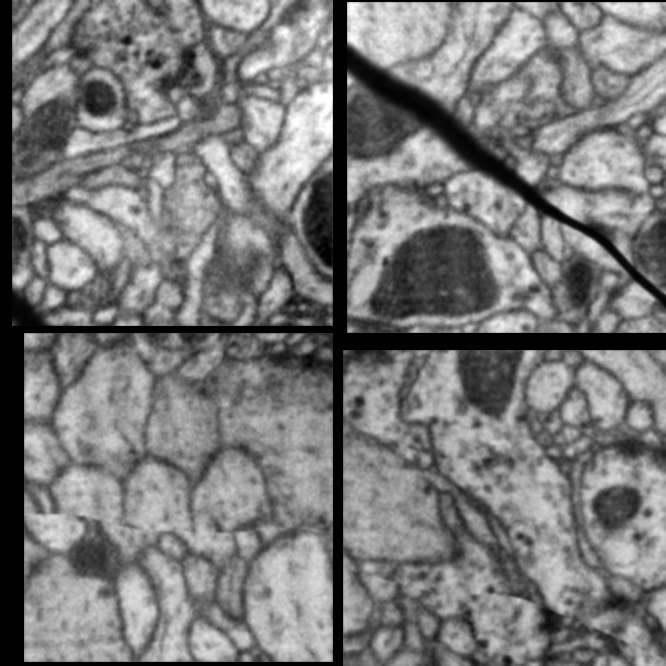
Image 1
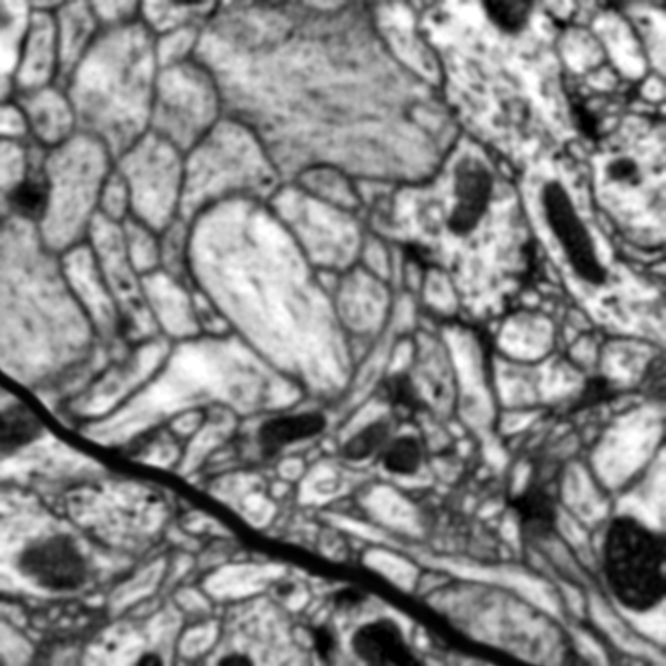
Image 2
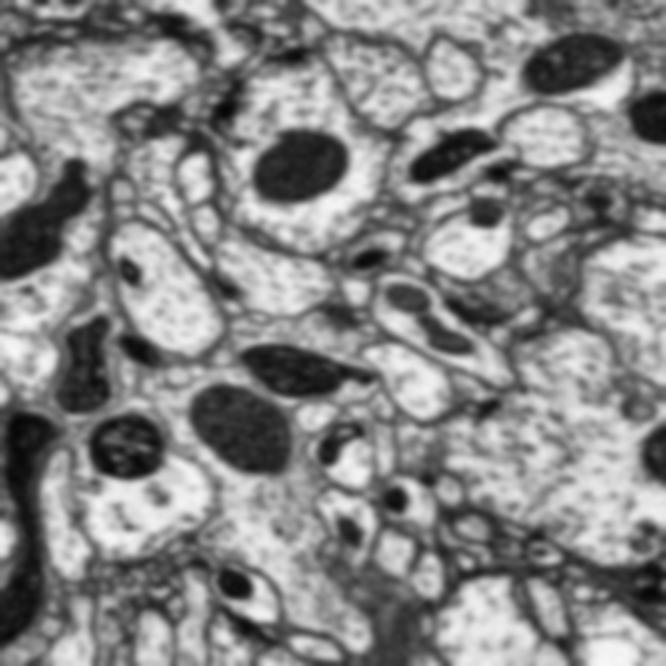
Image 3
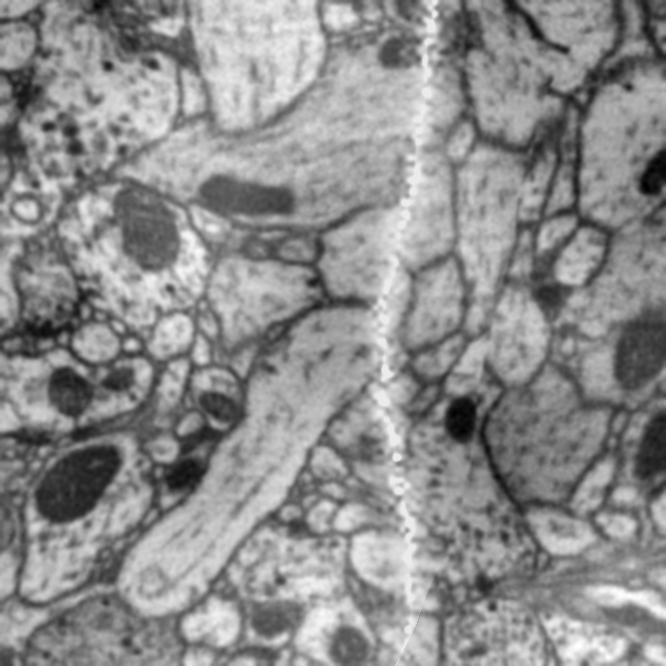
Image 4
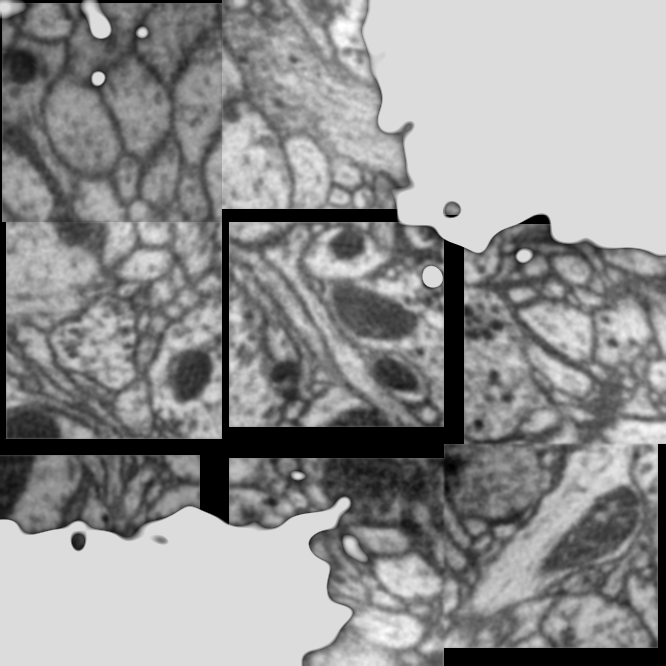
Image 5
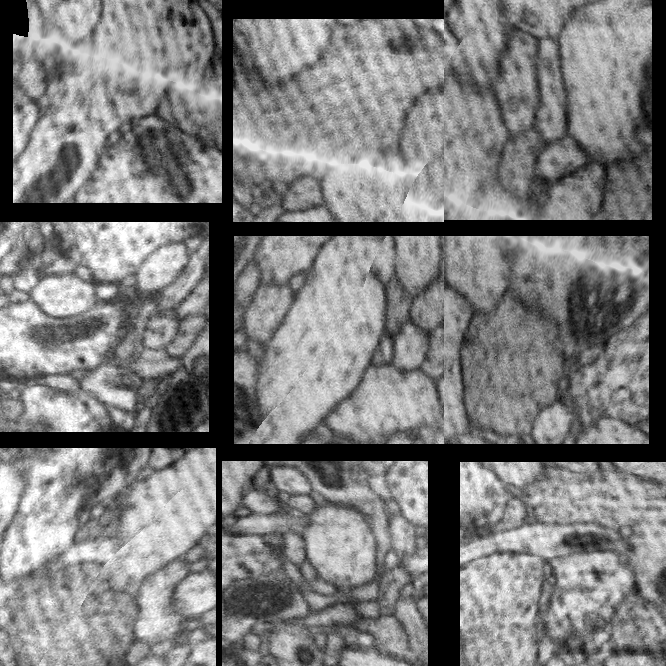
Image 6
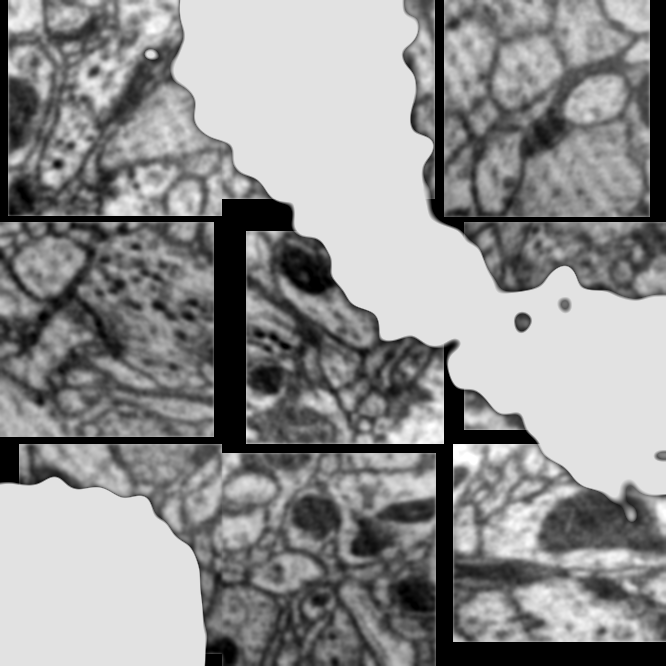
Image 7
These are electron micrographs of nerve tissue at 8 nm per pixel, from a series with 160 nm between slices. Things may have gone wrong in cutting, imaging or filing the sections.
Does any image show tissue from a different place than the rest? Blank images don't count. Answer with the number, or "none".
3

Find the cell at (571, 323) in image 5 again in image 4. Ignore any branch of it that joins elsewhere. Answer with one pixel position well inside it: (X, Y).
(98, 342)

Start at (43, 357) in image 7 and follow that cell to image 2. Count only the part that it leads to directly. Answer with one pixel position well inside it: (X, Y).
(578, 490)

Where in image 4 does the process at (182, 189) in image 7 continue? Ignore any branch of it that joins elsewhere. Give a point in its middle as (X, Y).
(172, 336)

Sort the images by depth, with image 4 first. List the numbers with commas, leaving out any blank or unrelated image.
4, 6, 2, 1, 7, 5

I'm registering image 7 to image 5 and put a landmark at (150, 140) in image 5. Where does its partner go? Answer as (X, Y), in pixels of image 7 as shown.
(461, 60)

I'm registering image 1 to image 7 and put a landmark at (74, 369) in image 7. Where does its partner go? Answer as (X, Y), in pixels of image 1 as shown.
(223, 112)

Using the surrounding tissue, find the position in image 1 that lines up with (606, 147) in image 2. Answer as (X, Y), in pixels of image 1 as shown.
(594, 481)

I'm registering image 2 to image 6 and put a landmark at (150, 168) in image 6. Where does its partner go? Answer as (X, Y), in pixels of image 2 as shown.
(475, 199)

